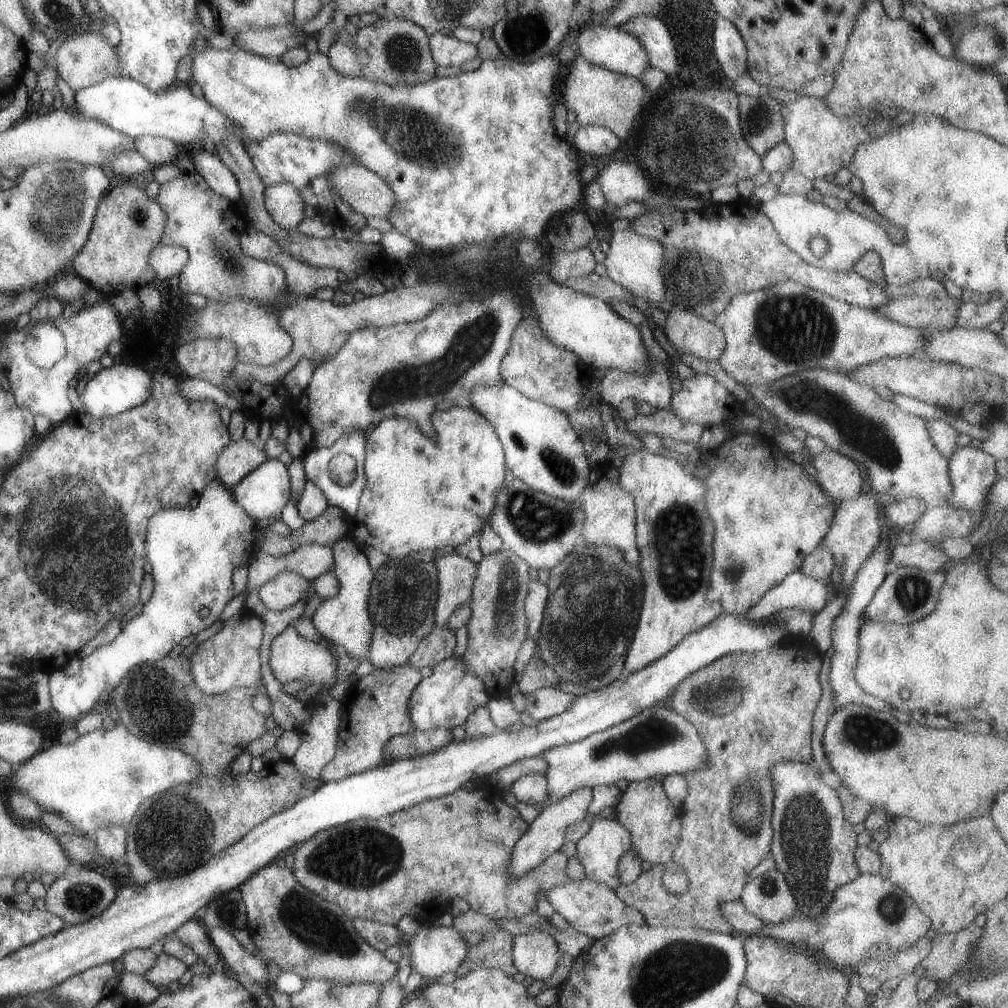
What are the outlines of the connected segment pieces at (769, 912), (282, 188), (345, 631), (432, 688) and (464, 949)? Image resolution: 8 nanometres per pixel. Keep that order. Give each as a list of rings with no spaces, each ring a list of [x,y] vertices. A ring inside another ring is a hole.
[[[776,867],[757,877],[752,876],[740,901],[750,914],[765,922],[764,926],[783,923],[797,913],[796,899],[785,876]]]
[[[278,183],[266,187],[263,203],[276,224],[282,228],[296,229],[305,219],[305,202],[301,194],[290,183]]]
[[[347,537],[333,542],[333,570],[339,580],[339,591],[336,596],[324,599],[312,616],[312,622],[318,637],[331,641],[340,649],[344,649],[351,657],[366,658],[371,645],[373,624],[368,610],[368,597],[374,571],[362,550],[352,539]]]
[[[454,656],[439,662],[430,676],[423,678],[412,691],[409,700],[409,719],[413,729],[429,731],[437,727],[444,727],[452,731],[456,726],[465,726],[468,717],[478,708],[489,702],[480,677],[469,673],[461,658]]]
[[[452,927],[420,928],[408,941],[411,967],[430,978],[452,977],[470,948],[462,933]]]

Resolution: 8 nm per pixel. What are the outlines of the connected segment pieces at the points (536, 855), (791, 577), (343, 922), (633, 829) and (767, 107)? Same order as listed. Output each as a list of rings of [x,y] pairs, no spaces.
[[[582,787],[569,792],[555,803],[543,808],[535,820],[527,827],[527,831],[518,839],[513,846],[509,860],[509,875],[513,879],[521,877],[528,871],[539,866],[544,859],[547,859],[553,852],[560,850],[565,843],[565,832],[568,827],[579,823],[589,816],[588,807],[593,799],[593,788]]]
[[[800,569],[791,572],[780,584],[771,588],[758,604],[743,616],[747,621],[762,621],[782,609],[798,607],[818,614],[826,604],[826,583],[806,576]]]
[[[268,864],[248,877],[241,884],[241,897],[245,904],[247,916],[246,930],[251,934],[255,944],[255,954],[263,960],[273,975],[282,972],[293,972],[302,979],[326,979],[342,984],[378,983],[389,981],[397,976],[398,963],[388,960],[382,951],[372,948],[354,928],[353,920],[334,903],[325,901],[316,893],[304,888],[288,867]]]
[[[656,779],[622,784],[623,795],[615,806],[616,820],[631,834],[631,848],[643,861],[666,864],[681,835],[680,808],[676,808]]]
[[[768,93],[760,96],[739,94],[739,119],[748,146],[763,157],[784,140],[784,103]]]

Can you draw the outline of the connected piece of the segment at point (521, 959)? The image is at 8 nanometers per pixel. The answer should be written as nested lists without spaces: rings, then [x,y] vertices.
[[[544,929],[513,938],[513,961],[528,981],[544,981],[556,970],[562,952],[556,939]]]

